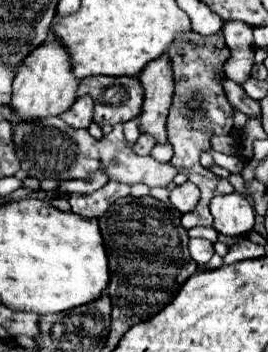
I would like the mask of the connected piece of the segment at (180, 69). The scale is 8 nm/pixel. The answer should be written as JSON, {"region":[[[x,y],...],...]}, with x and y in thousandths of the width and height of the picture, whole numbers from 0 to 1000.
{"region":[[[817,88],[780,105],[743,99],[720,111],[690,111],[690,99],[683,99],[675,116],[623,145],[623,156],[646,162],[638,185],[646,185],[646,213],[653,213],[653,264],[646,264],[646,293],[631,304],[631,327],[646,332],[646,349],[623,349],[631,406],[646,412],[653,435],[631,463],[660,486],[683,486],[705,503],[705,514],[720,514],[750,537],[750,565],[743,565],[735,588],[713,605],[690,605],[675,634],[690,651],[713,651],[735,639],[787,645],[795,616],[780,605],[780,571],[817,548],[869,543],[869,526],[847,509],[825,509],[802,491],[787,491],[743,469],[750,429],[787,423],[787,389],[854,384],[854,372],[869,366],[877,310],[832,259],[832,224],[840,224],[832,94]]]}

